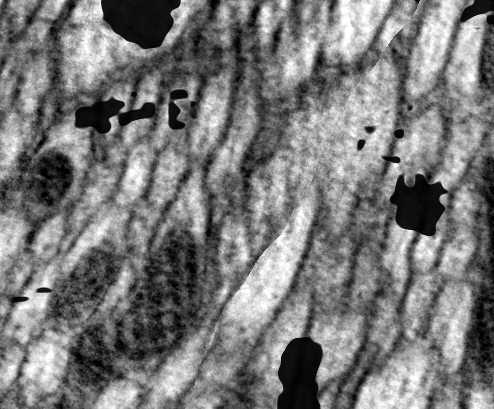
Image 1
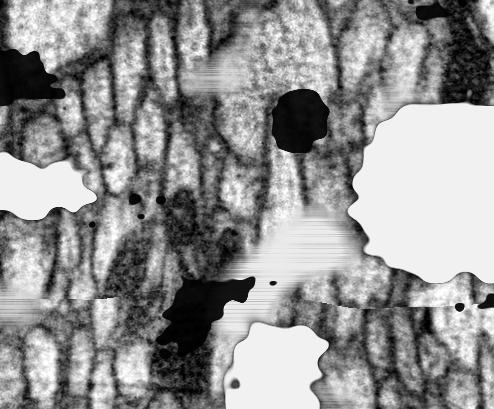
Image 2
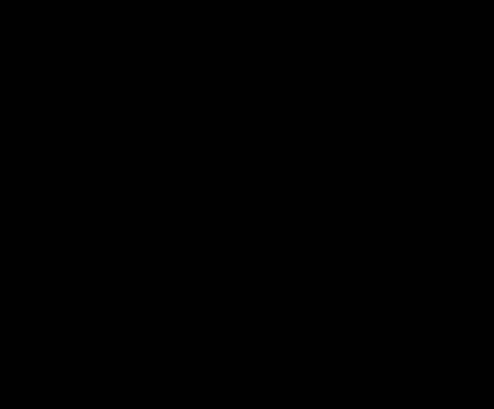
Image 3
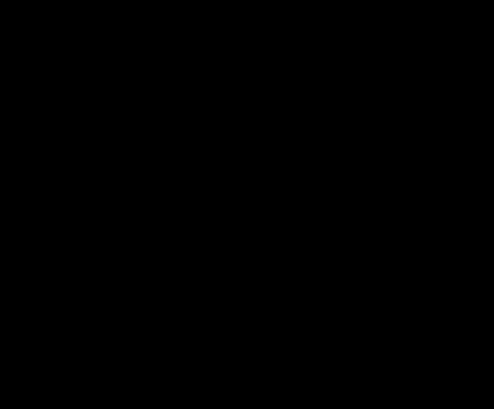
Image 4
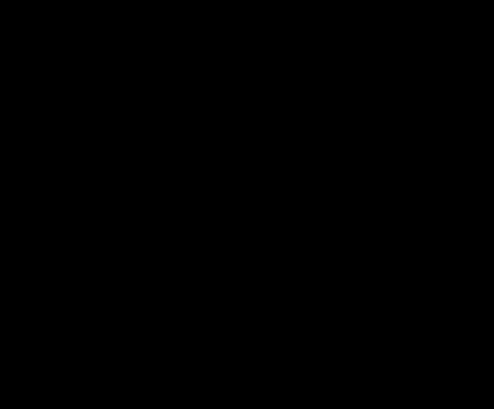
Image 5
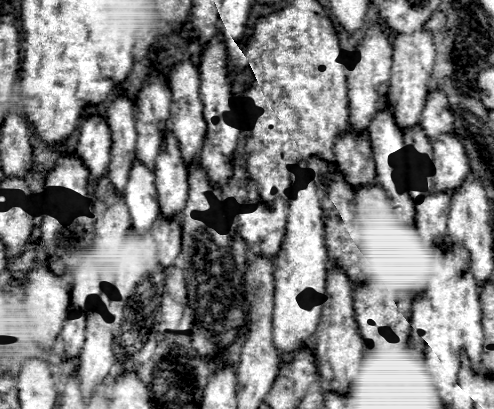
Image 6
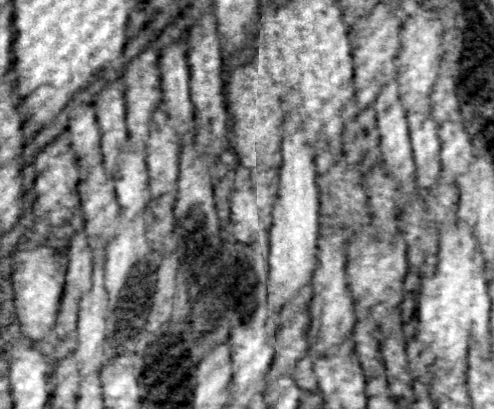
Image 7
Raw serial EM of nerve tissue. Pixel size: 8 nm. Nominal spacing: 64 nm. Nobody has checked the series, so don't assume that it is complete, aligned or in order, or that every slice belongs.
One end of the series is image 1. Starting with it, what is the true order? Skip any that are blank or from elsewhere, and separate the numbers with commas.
1, 6, 7, 2

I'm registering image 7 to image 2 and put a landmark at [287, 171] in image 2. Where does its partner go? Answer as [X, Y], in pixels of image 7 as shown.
[300, 159]

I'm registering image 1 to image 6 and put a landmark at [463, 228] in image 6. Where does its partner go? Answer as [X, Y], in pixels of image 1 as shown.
[450, 306]

